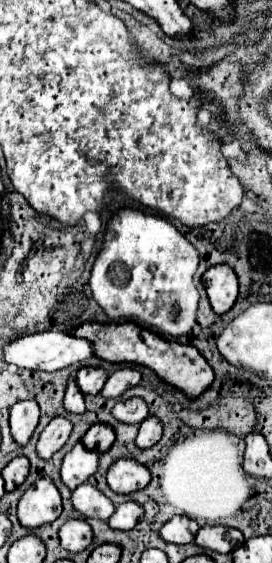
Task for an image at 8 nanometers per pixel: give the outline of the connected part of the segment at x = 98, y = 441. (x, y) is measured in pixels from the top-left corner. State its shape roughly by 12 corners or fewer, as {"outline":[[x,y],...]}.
{"outline":[[93,424],[83,436],[87,448],[107,452],[115,442],[109,424]]}

